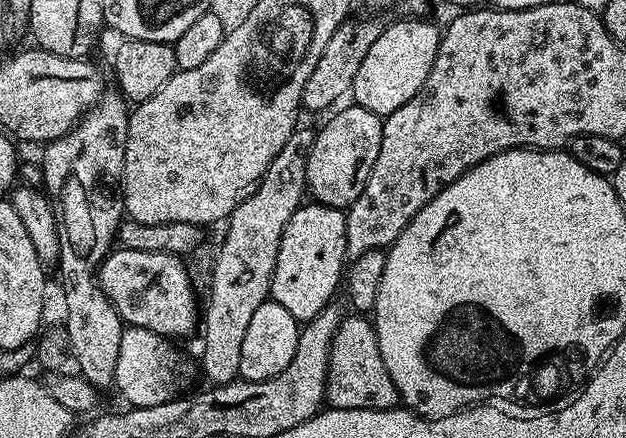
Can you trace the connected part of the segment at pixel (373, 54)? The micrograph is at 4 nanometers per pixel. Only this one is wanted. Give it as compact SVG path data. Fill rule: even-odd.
M407 16L404 19L404 22L384 25L380 29L377 40L373 40L373 48L365 52L365 60L361 60L361 68L357 68L357 76L351 85L350 97L354 105L380 116L397 112L401 104L409 104L409 100L417 96L437 56L440 27L435 27L431 22L423 22L427 20L419 16Z

